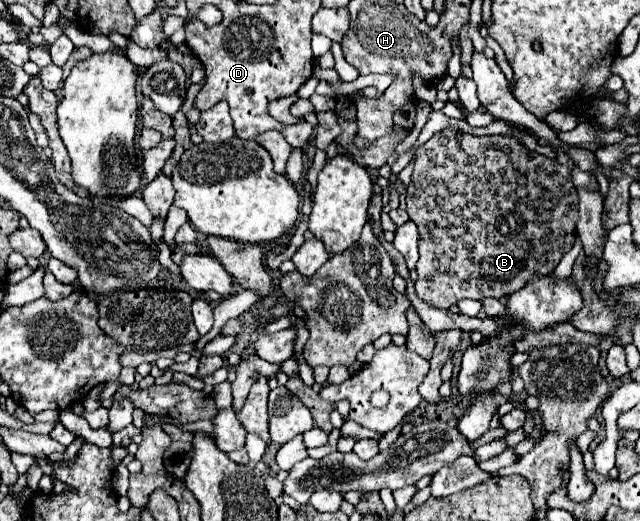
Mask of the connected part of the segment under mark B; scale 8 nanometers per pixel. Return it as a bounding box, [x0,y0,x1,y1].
[407,130,579,310]

